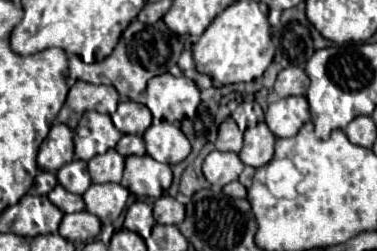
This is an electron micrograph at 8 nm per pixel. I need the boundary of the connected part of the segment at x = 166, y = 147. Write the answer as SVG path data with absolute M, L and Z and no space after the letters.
M167 121L153 123L145 135L143 135L147 155L151 155L159 163L181 163L189 153L191 145L189 139L183 135L183 131Z

